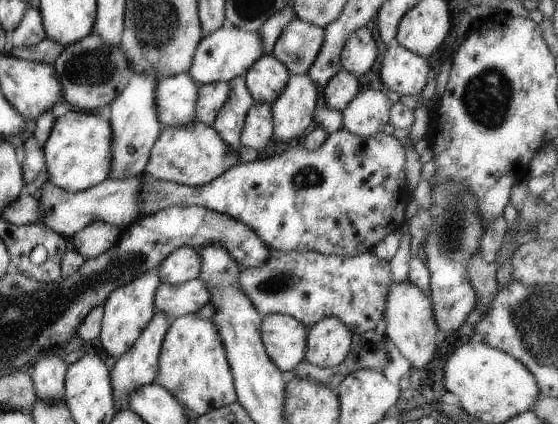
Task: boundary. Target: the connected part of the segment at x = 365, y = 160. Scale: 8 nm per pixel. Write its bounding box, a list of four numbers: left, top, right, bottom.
[138,127,411,257]

